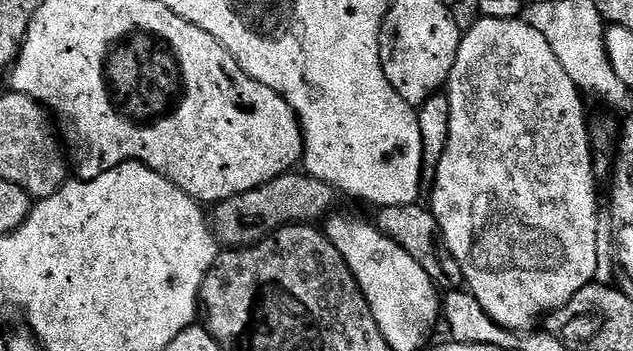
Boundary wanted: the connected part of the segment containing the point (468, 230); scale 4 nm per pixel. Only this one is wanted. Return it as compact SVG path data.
M477 17L472 27L463 31L460 51L454 60L454 68L448 77L446 93L450 100L450 140L446 140L446 152L436 169L436 176L431 183L432 215L438 220L440 234L450 248L454 260L462 268L464 286L482 304L482 308L499 326L507 330L528 332L552 310L559 310L567 304L582 288L586 288L595 279L598 268L598 228L602 221L600 206L596 203L596 168L594 165L594 147L592 134L588 130L588 118L584 115L582 93L574 81L567 76L558 57L554 56L549 41L537 29L524 22L523 17L496 19Z

